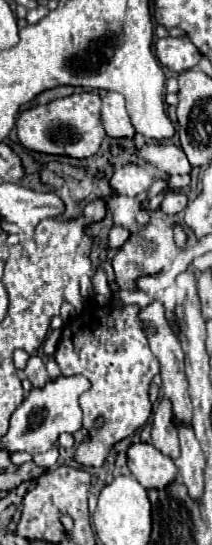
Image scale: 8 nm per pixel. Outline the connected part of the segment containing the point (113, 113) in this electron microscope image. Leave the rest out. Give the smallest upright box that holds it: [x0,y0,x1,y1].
[101,93,135,139]

